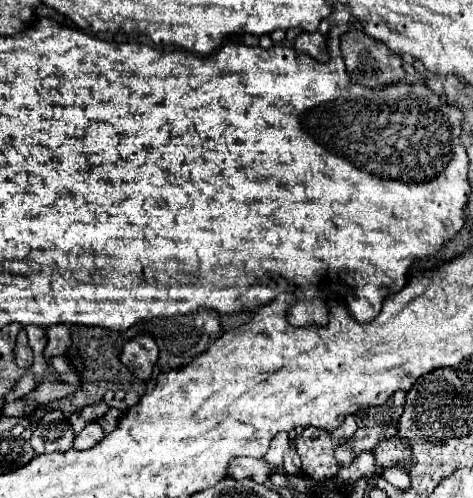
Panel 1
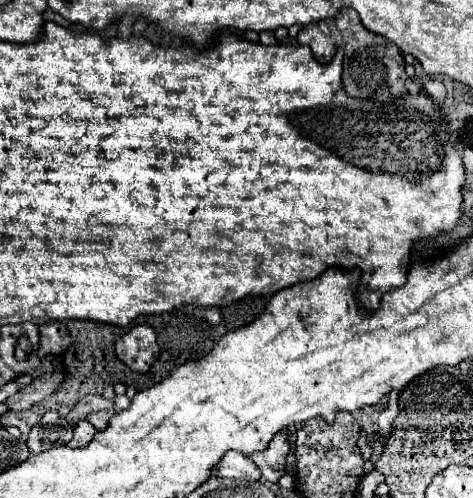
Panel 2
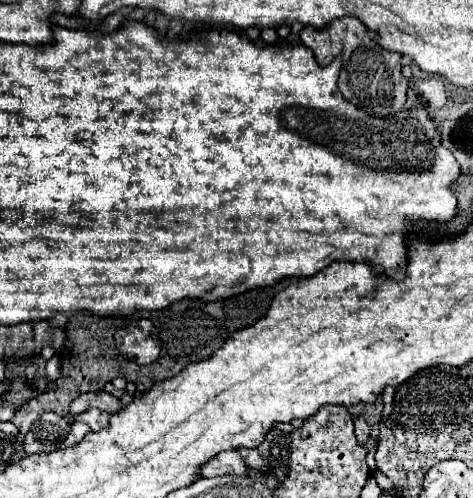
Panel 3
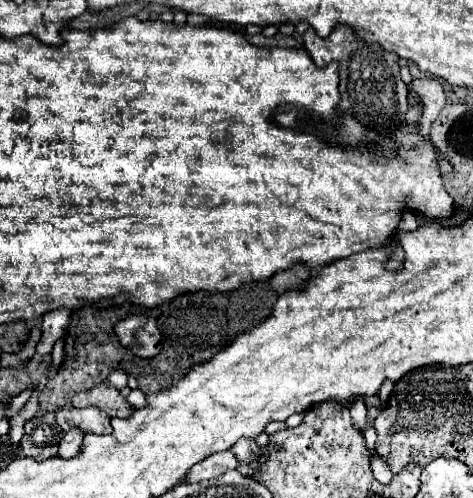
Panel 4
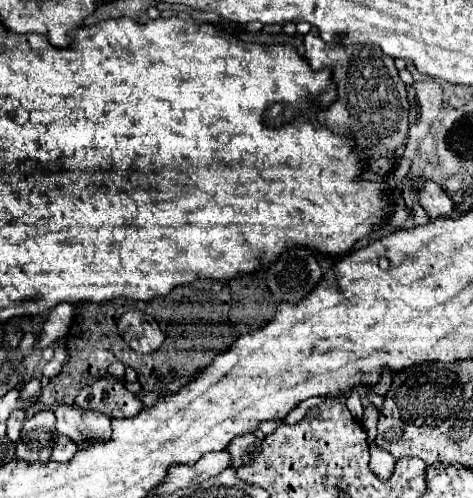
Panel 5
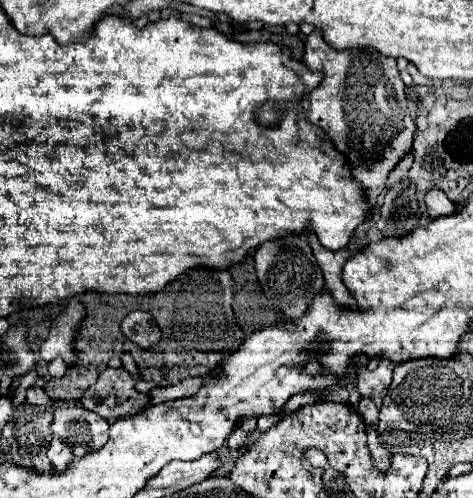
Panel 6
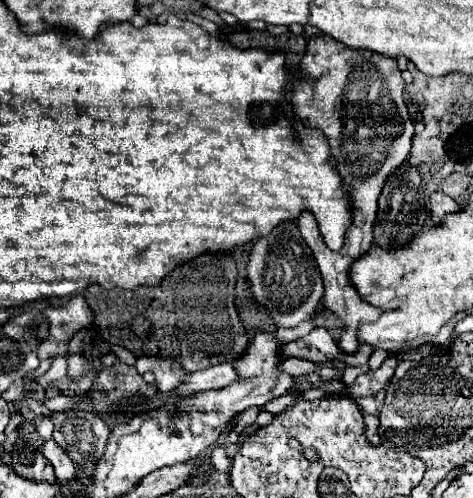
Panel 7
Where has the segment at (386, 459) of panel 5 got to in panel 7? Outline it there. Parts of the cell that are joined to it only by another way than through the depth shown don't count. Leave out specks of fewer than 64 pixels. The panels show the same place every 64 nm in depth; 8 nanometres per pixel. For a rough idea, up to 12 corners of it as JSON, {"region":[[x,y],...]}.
{"region":[[364,416],[366,436],[370,442],[380,442],[378,418]]}

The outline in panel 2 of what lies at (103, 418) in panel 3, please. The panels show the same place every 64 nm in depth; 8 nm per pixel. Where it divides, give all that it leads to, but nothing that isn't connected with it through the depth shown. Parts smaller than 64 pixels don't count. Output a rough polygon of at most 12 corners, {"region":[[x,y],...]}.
{"region":[[116,410],[92,412],[88,422],[96,430],[104,430]]}

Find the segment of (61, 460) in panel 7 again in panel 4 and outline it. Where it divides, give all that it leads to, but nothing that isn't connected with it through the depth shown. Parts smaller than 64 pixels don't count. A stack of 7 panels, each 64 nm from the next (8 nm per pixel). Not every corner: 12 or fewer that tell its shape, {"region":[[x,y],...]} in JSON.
{"region":[[82,432],[64,434],[58,456],[70,460],[78,454]]}

